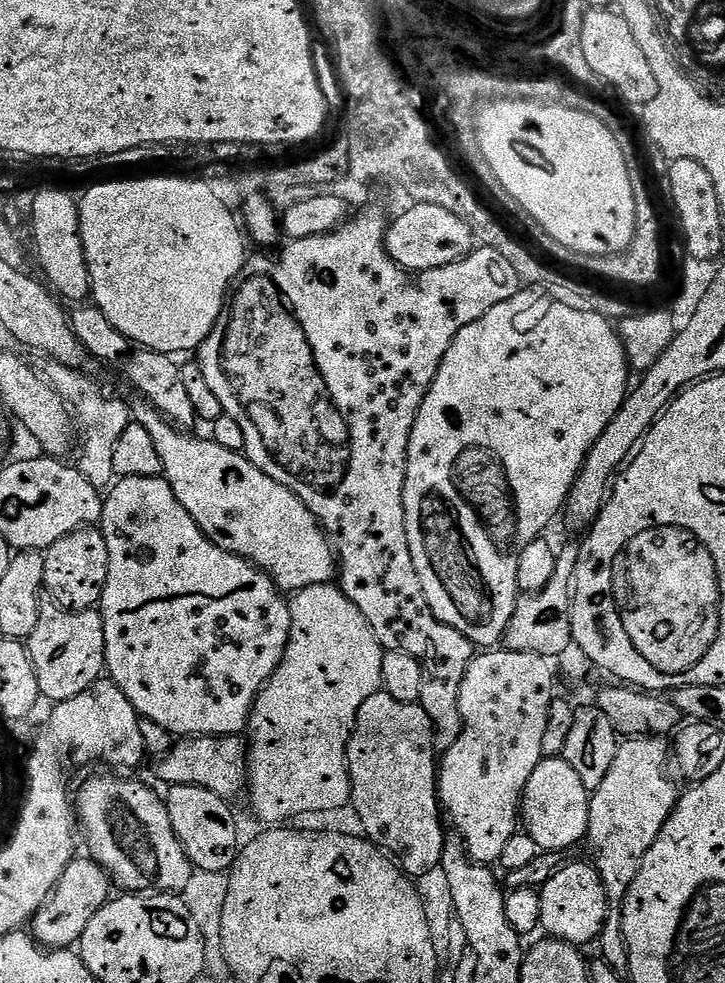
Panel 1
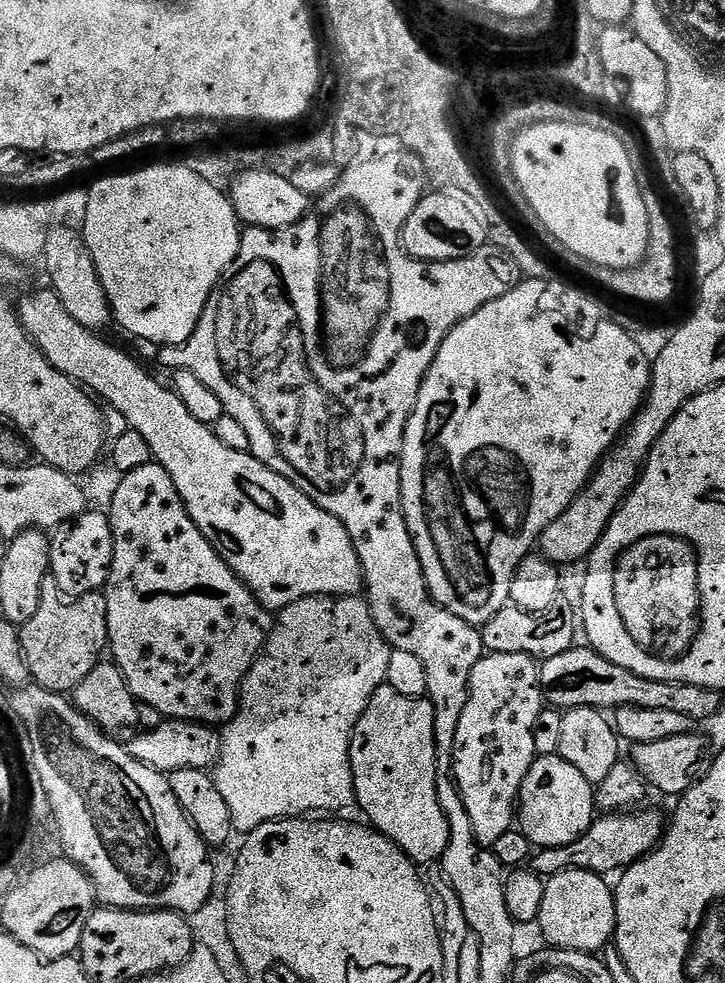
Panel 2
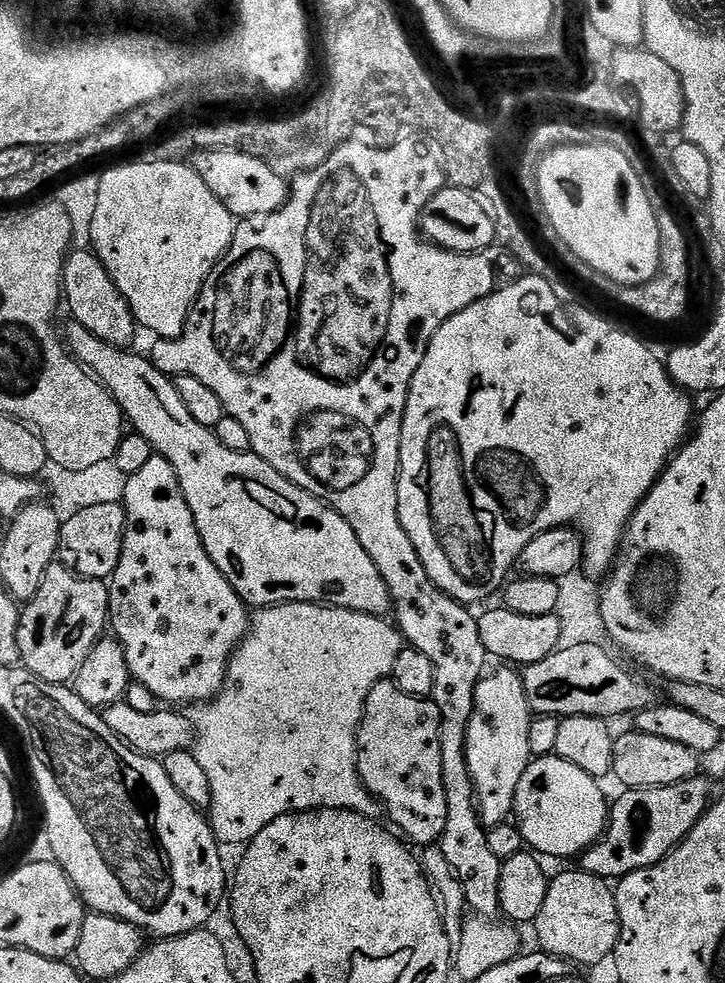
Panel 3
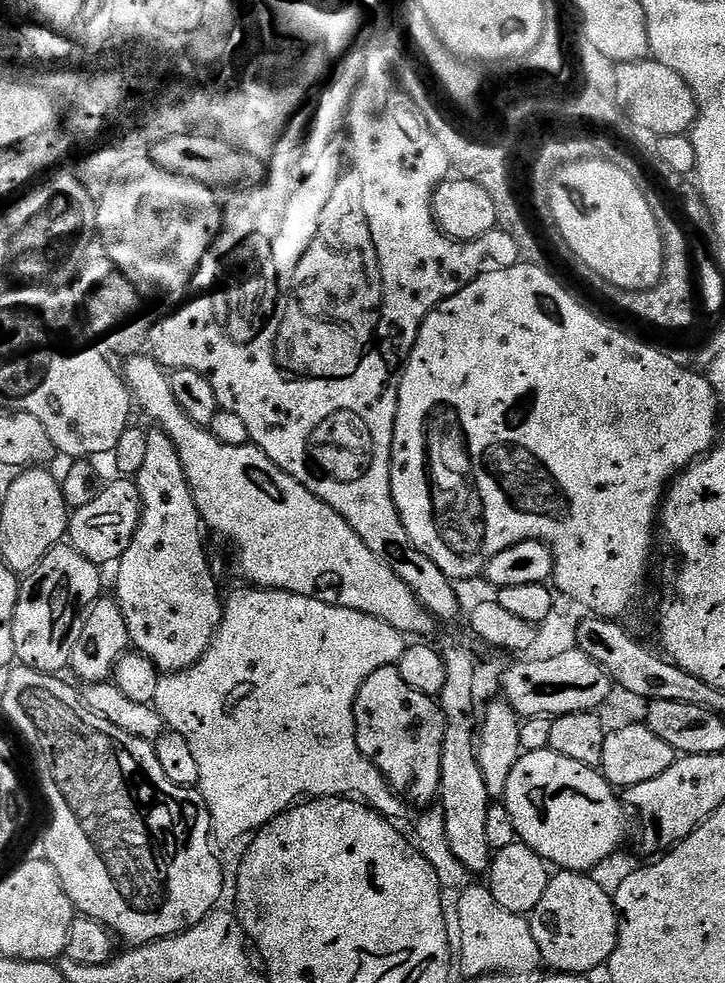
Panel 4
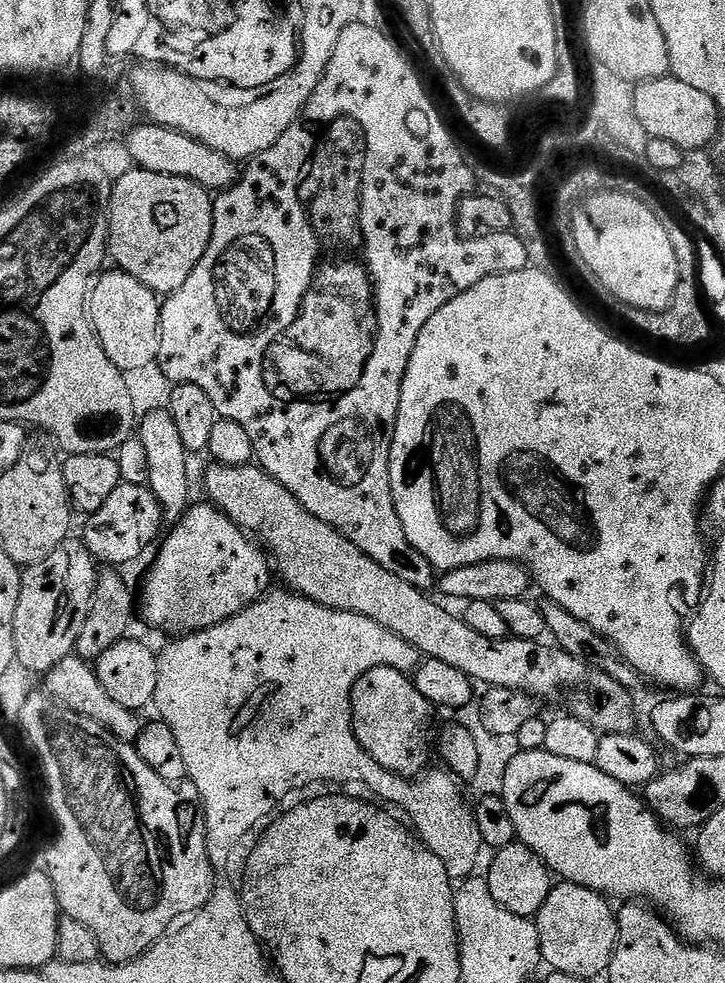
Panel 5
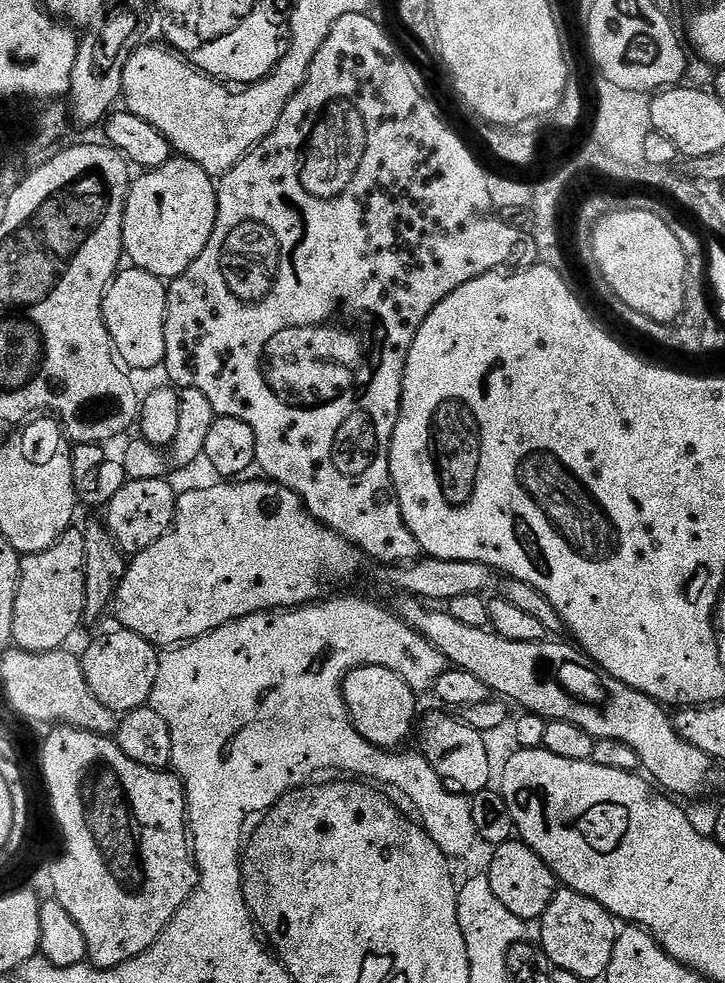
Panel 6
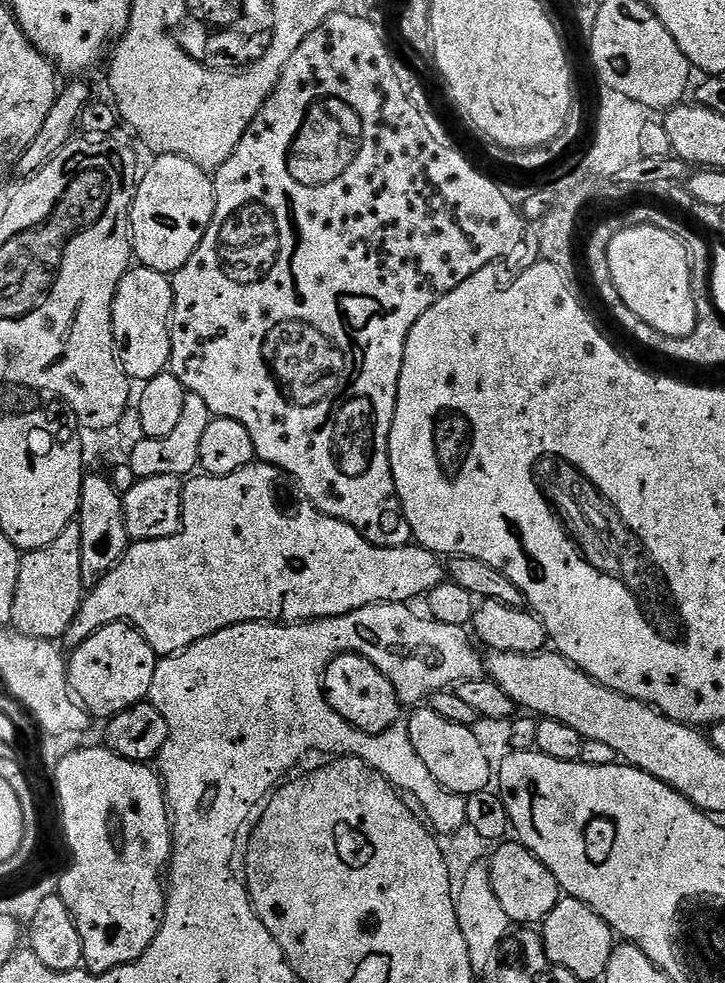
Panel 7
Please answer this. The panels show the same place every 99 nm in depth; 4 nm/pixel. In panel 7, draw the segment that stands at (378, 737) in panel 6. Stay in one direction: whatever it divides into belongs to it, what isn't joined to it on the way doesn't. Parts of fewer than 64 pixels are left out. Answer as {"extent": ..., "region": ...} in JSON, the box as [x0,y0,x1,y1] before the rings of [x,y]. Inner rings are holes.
{"extent":[322,654,402,736],"region":[[[359,654],[337,656],[324,672],[322,683],[329,706],[343,720],[370,736],[376,736],[379,732],[393,727],[397,723],[396,715],[402,712],[394,686],[365,656]]]}

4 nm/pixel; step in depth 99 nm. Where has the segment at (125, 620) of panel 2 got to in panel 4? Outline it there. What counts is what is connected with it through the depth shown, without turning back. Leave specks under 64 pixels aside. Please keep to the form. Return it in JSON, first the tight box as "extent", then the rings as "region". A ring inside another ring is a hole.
{"extent":[114,430,222,674],"region":[[[159,430],[149,431],[147,438],[146,458],[142,462],[142,470],[134,478],[136,489],[140,492],[140,525],[115,569],[114,599],[122,610],[122,618],[126,618],[126,630],[130,630],[132,639],[131,647],[145,656],[161,673],[171,674],[193,668],[202,654],[206,654],[220,626],[222,600],[216,597],[216,580],[208,573],[202,521],[176,447]]]}

